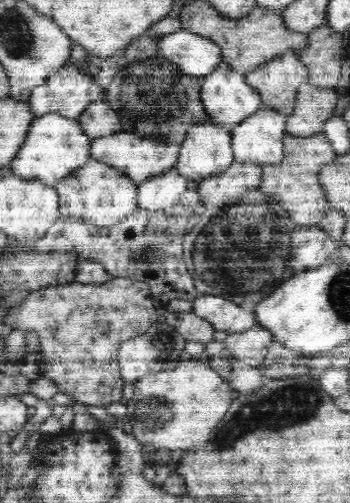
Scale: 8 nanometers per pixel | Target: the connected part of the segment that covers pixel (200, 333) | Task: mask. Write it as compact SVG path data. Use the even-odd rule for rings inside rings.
M192 311L189 312L165 312L166 320L187 341L208 343L213 339L215 328L203 318Z

